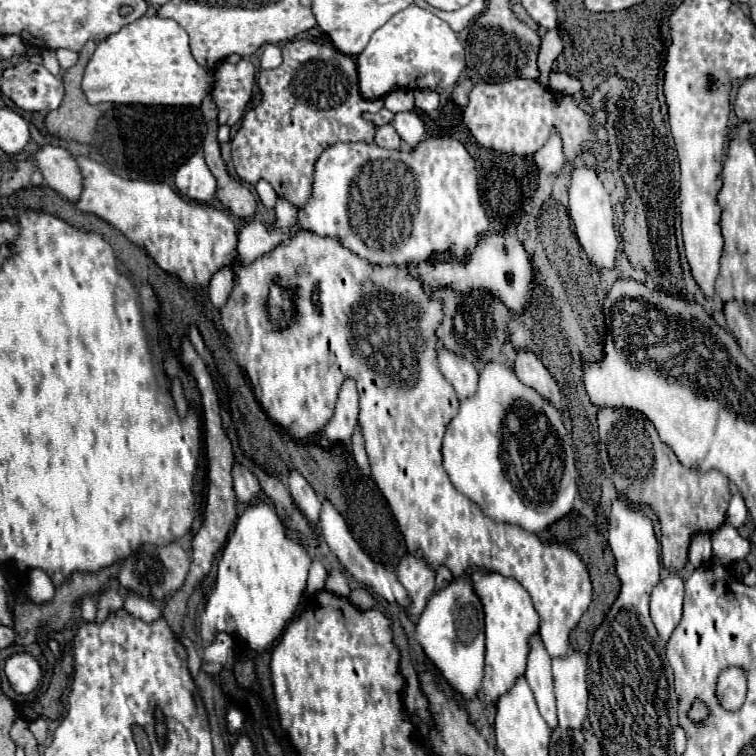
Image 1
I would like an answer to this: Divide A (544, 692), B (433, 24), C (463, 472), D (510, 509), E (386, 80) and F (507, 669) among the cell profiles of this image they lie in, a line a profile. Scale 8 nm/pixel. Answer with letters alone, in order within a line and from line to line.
A
B E
C D
F

